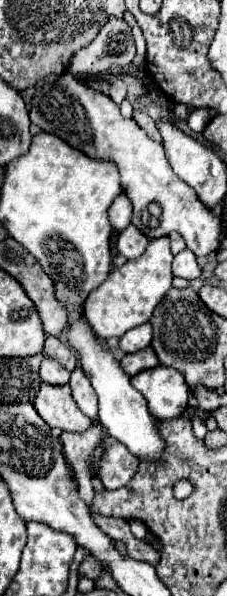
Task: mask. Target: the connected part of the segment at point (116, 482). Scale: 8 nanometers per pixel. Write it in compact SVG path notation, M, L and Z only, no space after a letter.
M111 435L103 437L103 457L95 465L95 471L107 491L115 491L127 485L137 473L137 467L139 467L139 459L131 457L125 445L121 445Z

